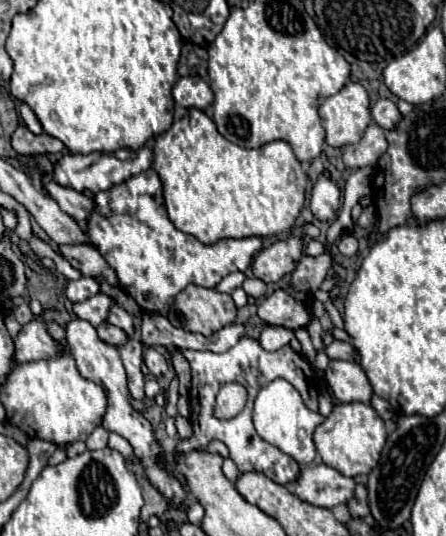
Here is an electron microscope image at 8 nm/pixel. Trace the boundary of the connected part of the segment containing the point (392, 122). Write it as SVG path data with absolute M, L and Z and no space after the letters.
M380 97L380 99L372 105L370 113L372 113L372 119L374 119L380 127L384 127L384 129L396 127L396 123L402 119L396 103L390 101L390 99L384 99L384 97Z

